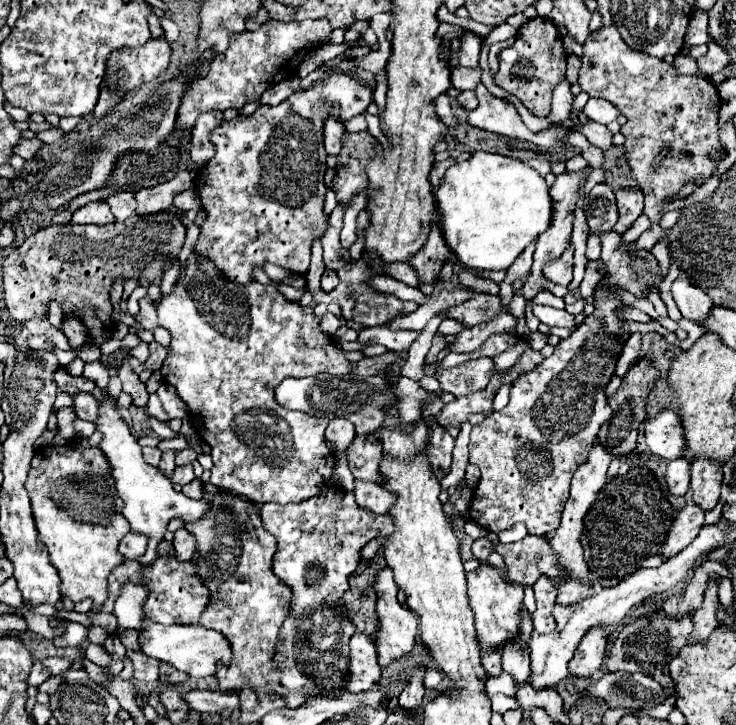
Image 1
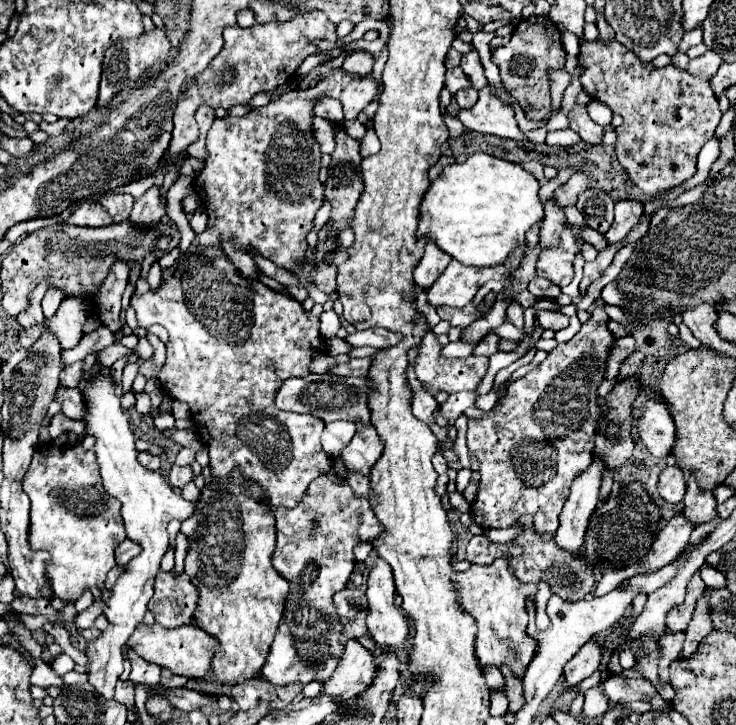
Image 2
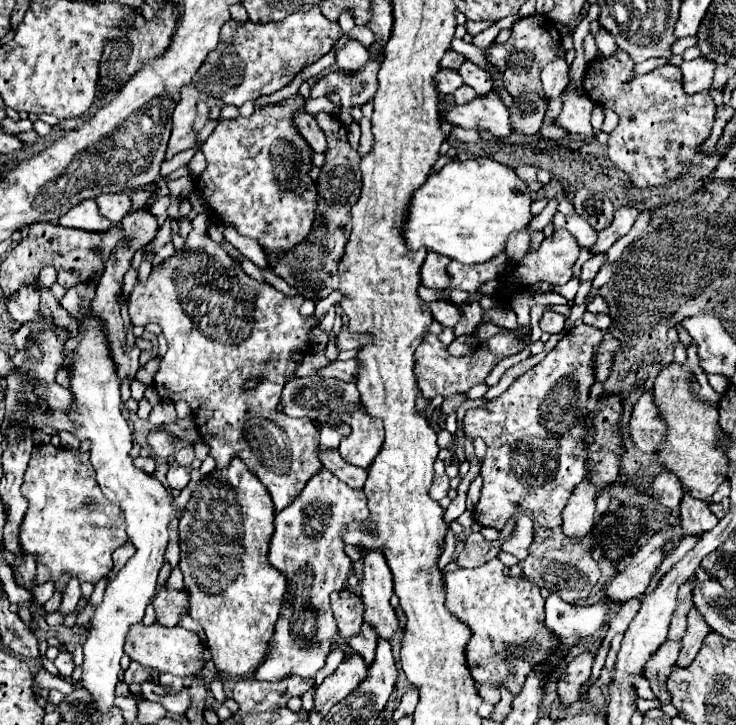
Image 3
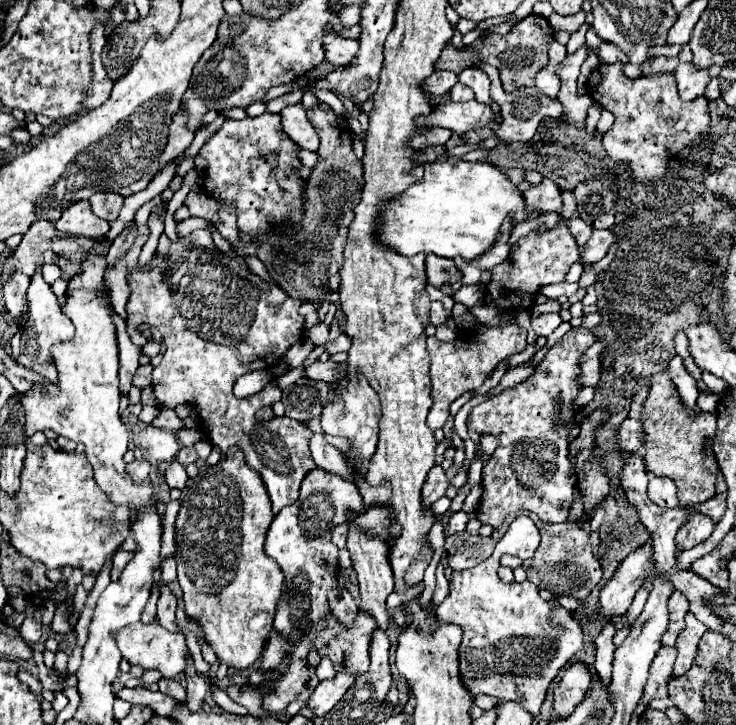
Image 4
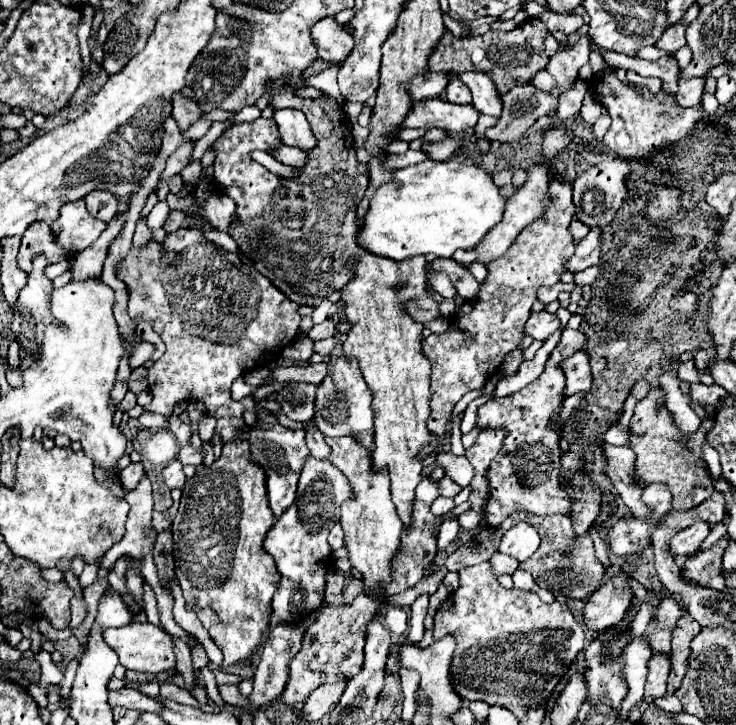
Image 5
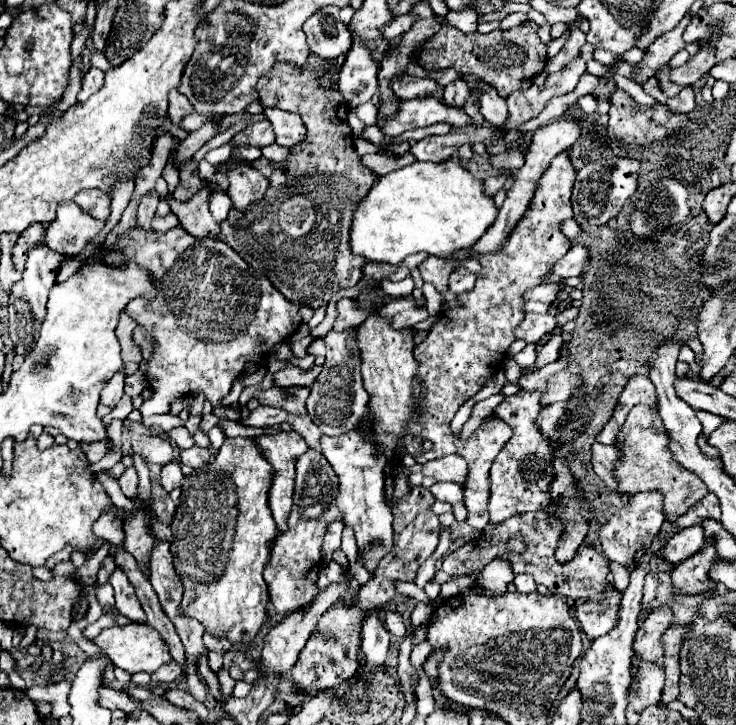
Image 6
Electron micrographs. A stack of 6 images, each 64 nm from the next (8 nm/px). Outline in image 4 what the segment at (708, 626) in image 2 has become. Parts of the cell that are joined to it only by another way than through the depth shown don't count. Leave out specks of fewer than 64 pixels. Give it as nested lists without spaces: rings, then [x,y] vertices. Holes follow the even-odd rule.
[[[686,614],[684,622],[686,622],[686,626],[684,626],[684,630],[678,634],[678,640],[676,640],[678,656],[676,656],[676,664],[674,664],[672,678],[678,678],[678,676],[682,676],[684,672],[688,672],[688,668],[692,666],[694,656],[696,656],[696,644],[700,642],[700,636],[708,630],[708,628],[704,628],[704,624],[700,624],[700,622],[698,622],[694,616],[690,616],[690,614]]]

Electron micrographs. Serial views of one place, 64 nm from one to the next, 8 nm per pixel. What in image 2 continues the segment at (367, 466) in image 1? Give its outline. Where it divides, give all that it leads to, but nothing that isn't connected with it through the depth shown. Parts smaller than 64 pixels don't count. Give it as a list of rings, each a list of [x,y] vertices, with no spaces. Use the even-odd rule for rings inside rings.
[[[356,422],[356,434],[354,438],[342,448],[340,460],[350,470],[358,470],[362,474],[370,474],[372,466],[380,458],[384,448],[384,442],[380,440],[374,426],[364,426]]]

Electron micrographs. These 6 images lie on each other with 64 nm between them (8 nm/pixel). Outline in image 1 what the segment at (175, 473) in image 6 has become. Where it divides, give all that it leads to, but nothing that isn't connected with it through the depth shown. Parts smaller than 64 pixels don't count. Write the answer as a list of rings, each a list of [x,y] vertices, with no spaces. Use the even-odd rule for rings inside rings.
[[[188,464],[188,466],[176,466],[174,468],[174,474],[172,474],[172,478],[170,478],[174,484],[180,484],[180,486],[184,486],[184,484],[188,484],[188,482],[192,482],[194,480],[194,474],[192,474],[192,464]]]

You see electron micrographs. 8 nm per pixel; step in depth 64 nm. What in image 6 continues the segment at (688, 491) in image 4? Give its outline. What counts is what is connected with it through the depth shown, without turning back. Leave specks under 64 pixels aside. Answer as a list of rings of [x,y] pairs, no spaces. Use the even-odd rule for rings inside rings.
[[[636,406],[630,410],[624,426],[616,436],[616,446],[622,454],[614,468],[614,478],[618,482],[616,492],[622,496],[634,496],[650,490],[662,492],[664,522],[674,522],[686,512],[686,508],[690,508],[708,494],[708,488],[704,488],[704,484],[700,484],[700,480],[696,480],[692,472],[680,468],[680,464],[672,460],[672,452],[668,452],[668,434],[664,432],[664,424],[660,424],[658,412],[654,412],[652,408]]]

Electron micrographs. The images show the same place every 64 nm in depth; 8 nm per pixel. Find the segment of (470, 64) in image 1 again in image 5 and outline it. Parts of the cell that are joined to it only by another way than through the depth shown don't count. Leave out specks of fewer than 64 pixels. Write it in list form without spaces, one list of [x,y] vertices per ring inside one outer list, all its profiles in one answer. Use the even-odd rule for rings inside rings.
[[[464,72],[458,76],[472,92],[472,104],[476,106],[476,110],[480,114],[488,114],[488,116],[496,116],[500,118],[502,114],[502,100],[496,92],[496,86],[492,84],[492,80],[488,76],[484,76],[482,72]]]

